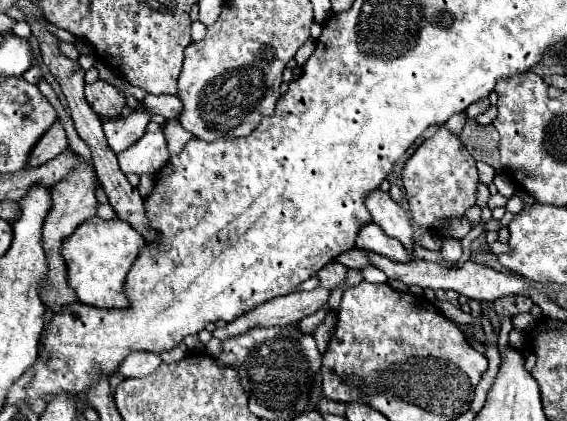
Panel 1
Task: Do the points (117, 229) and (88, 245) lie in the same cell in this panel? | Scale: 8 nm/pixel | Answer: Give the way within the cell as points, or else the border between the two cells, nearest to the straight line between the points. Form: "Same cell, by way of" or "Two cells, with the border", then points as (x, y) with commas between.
Same cell, by way of (102, 238)

